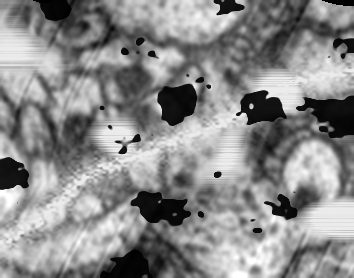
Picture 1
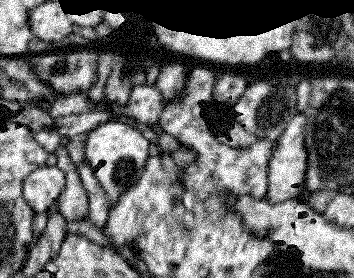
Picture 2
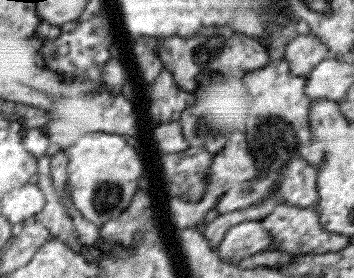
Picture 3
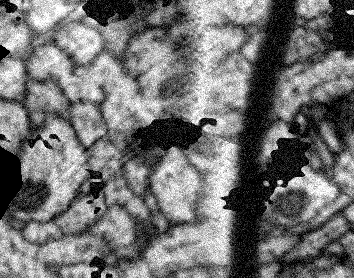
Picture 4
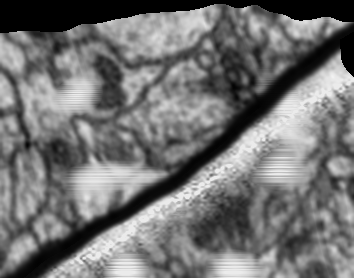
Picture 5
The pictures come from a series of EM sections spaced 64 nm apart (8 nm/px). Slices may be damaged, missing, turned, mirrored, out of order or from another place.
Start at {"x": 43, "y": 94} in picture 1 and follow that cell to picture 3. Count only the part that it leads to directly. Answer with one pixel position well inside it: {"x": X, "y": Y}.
{"x": 329, "y": 78}

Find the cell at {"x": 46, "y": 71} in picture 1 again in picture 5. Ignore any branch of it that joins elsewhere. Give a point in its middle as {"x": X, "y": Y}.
{"x": 11, "y": 58}

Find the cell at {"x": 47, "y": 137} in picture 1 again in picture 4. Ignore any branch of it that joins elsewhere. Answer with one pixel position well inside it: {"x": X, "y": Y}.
{"x": 89, "y": 124}

